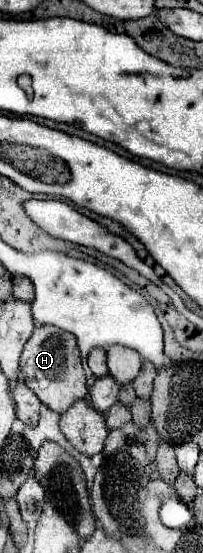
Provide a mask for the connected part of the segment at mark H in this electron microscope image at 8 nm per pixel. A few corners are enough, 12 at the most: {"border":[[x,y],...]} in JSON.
{"border":[[34,330],[20,374],[60,414],[88,392],[76,338]]}

